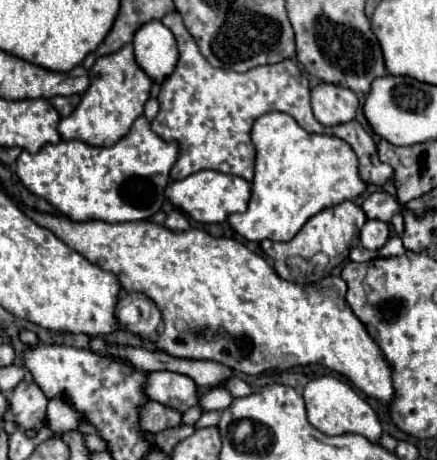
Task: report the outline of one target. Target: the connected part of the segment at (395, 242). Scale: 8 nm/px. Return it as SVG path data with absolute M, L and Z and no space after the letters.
M400 235L390 237L390 239L386 241L386 245L378 251L380 257L396 257L396 255L404 255L404 253L406 253L406 249L404 249L404 245L402 245L402 237L400 237Z

